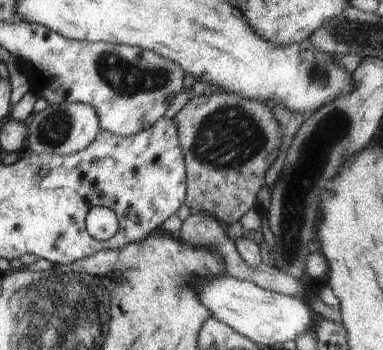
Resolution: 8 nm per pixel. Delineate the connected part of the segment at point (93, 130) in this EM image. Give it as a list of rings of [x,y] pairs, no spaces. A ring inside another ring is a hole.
[[[48,103],[44,110],[33,113],[29,117],[26,128],[28,129],[26,140],[28,152],[66,156],[86,148],[95,140],[101,126],[98,112],[96,112],[94,106],[86,103]]]

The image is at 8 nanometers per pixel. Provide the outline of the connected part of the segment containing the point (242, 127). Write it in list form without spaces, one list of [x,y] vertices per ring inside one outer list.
[[[215,93],[200,95],[184,104],[184,107],[173,117],[178,131],[178,140],[184,153],[186,176],[188,177],[185,202],[190,212],[210,213],[225,226],[240,221],[250,209],[257,208],[256,194],[265,184],[265,174],[280,154],[280,144],[284,138],[282,125],[265,103],[248,100],[238,94]]]

